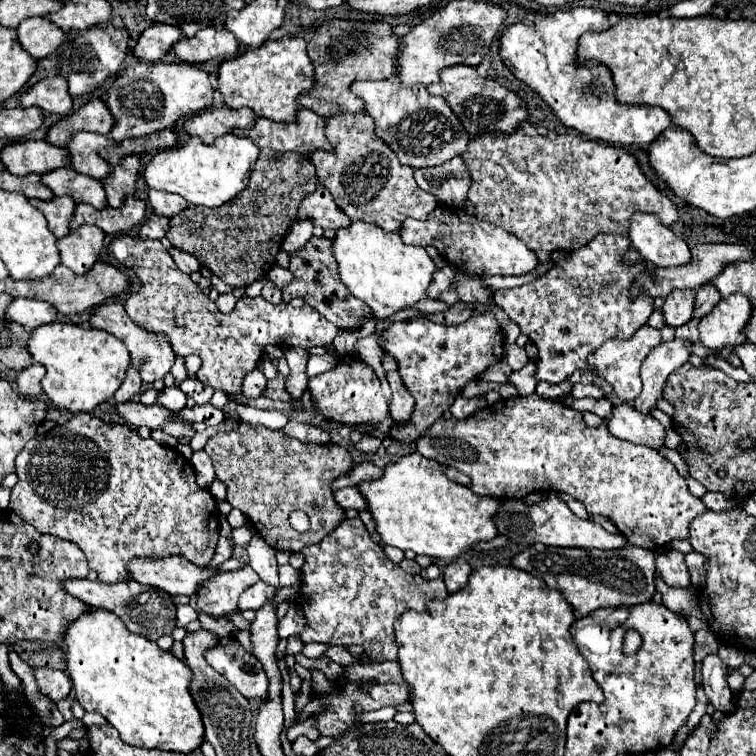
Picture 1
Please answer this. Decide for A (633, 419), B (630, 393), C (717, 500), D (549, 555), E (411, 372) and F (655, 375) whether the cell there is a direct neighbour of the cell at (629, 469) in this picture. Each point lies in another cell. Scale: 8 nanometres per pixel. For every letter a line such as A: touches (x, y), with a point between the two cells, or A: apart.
A: touches (627, 440)
B: apart
C: touches (702, 503)
D: touches (641, 546)
E: touches (422, 433)
F: apart

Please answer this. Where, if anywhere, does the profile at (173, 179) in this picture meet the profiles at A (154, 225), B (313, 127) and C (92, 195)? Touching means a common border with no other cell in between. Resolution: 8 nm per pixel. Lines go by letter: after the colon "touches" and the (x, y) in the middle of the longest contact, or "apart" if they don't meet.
A: apart
B: touches (247, 137)
C: apart

